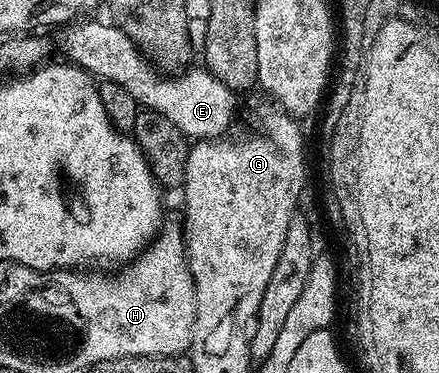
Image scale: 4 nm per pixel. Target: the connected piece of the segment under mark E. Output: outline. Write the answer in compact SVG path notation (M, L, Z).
M86 19L74 23L65 30L62 37L62 53L67 62L79 65L91 77L101 81L111 81L128 91L143 110L159 112L171 123L176 123L187 138L213 140L221 138L230 125L234 113L235 94L220 79L216 79L205 67L190 69L179 77L161 77L128 35L124 35L117 25Z

